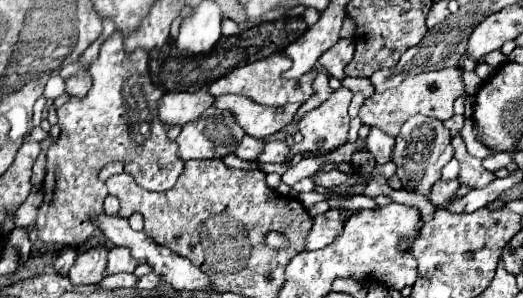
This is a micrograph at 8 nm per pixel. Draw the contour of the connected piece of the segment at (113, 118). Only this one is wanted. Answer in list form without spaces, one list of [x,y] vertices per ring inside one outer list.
[[[112,33],[100,49],[98,59],[88,67],[92,75],[92,89],[82,99],[68,99],[62,107],[58,107],[58,125],[62,129],[58,141],[46,153],[46,177],[42,185],[42,205],[38,207],[36,215],[36,233],[38,239],[44,243],[76,247],[90,239],[98,229],[94,225],[96,215],[104,213],[104,197],[106,185],[98,179],[98,173],[110,161],[124,163],[124,169],[134,175],[138,185],[148,191],[166,191],[174,187],[178,175],[184,169],[184,161],[178,155],[178,143],[168,137],[168,125],[164,125],[156,117],[158,101],[164,95],[152,79],[148,71],[148,55],[146,53],[132,53],[130,57],[124,53],[122,45],[124,37],[120,33]]]

